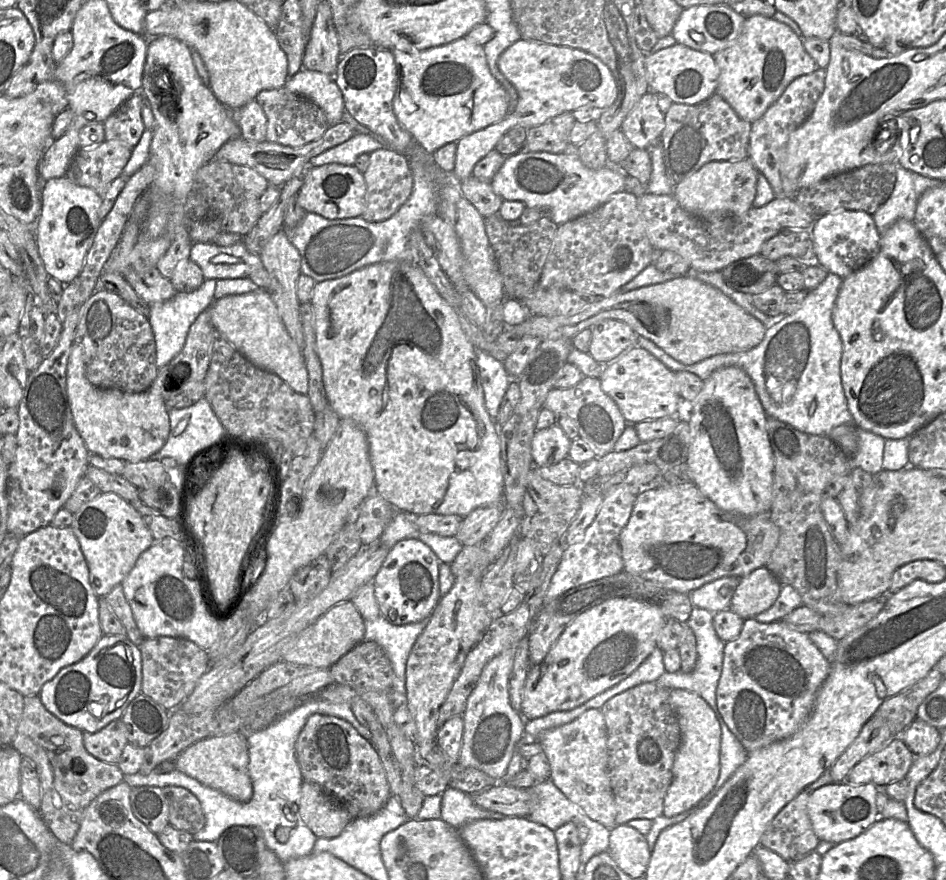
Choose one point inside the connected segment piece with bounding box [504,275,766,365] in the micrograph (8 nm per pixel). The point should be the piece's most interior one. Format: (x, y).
(690, 320)

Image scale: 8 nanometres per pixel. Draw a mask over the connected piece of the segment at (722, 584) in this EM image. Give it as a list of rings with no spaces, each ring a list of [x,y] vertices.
[[[725,576],[694,589],[690,593],[693,606],[712,613],[729,609],[733,592],[740,579],[737,576]]]

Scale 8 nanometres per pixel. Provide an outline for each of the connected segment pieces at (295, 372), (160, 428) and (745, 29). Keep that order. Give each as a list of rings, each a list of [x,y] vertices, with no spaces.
[[[260,288],[251,293],[225,296],[215,300],[208,311],[214,328],[250,363],[276,374],[297,393],[307,394],[308,375],[303,354],[287,332],[267,290]]]
[[[76,343],[67,364],[67,396],[75,427],[91,454],[139,462],[151,458],[169,437],[168,408],[158,390],[151,386],[141,393],[128,393],[95,387],[86,377],[85,355]]]
[[[762,15],[746,17],[741,32],[732,44],[713,56],[719,69],[716,93],[728,102],[738,116],[750,123],[759,119],[794,79],[819,68],[806,52],[802,39],[788,25]]]

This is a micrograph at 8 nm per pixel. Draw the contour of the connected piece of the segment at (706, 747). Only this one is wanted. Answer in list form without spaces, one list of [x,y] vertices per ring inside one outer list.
[[[675,688],[670,690],[670,704],[681,729],[681,743],[677,749],[672,781],[664,797],[663,814],[674,817],[699,804],[714,788],[720,771],[721,729],[715,713],[698,694]]]

